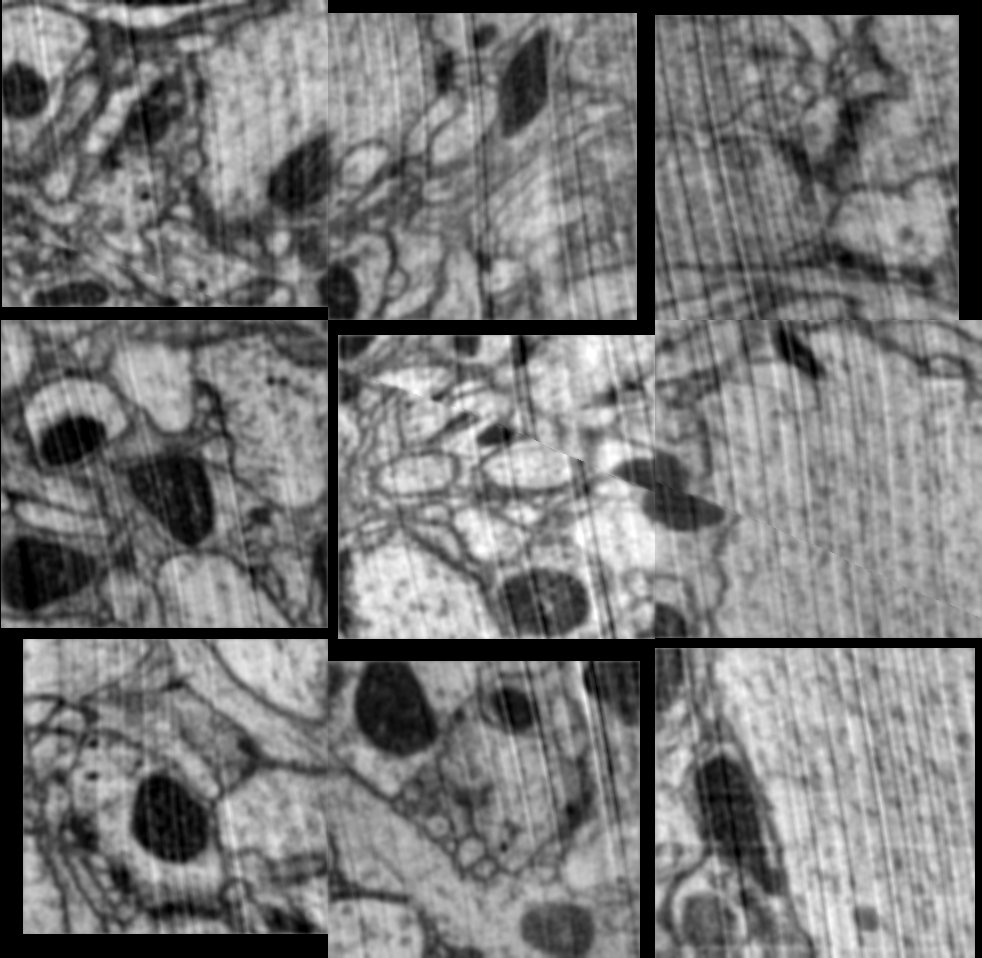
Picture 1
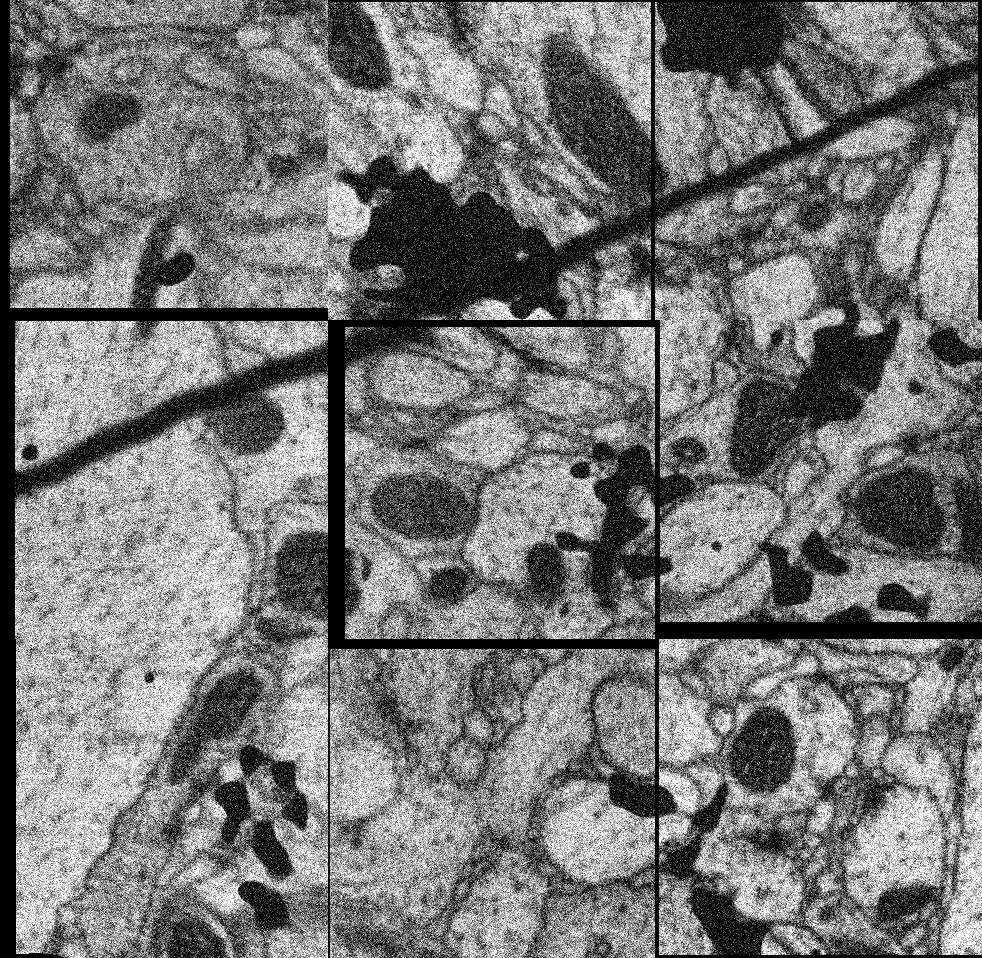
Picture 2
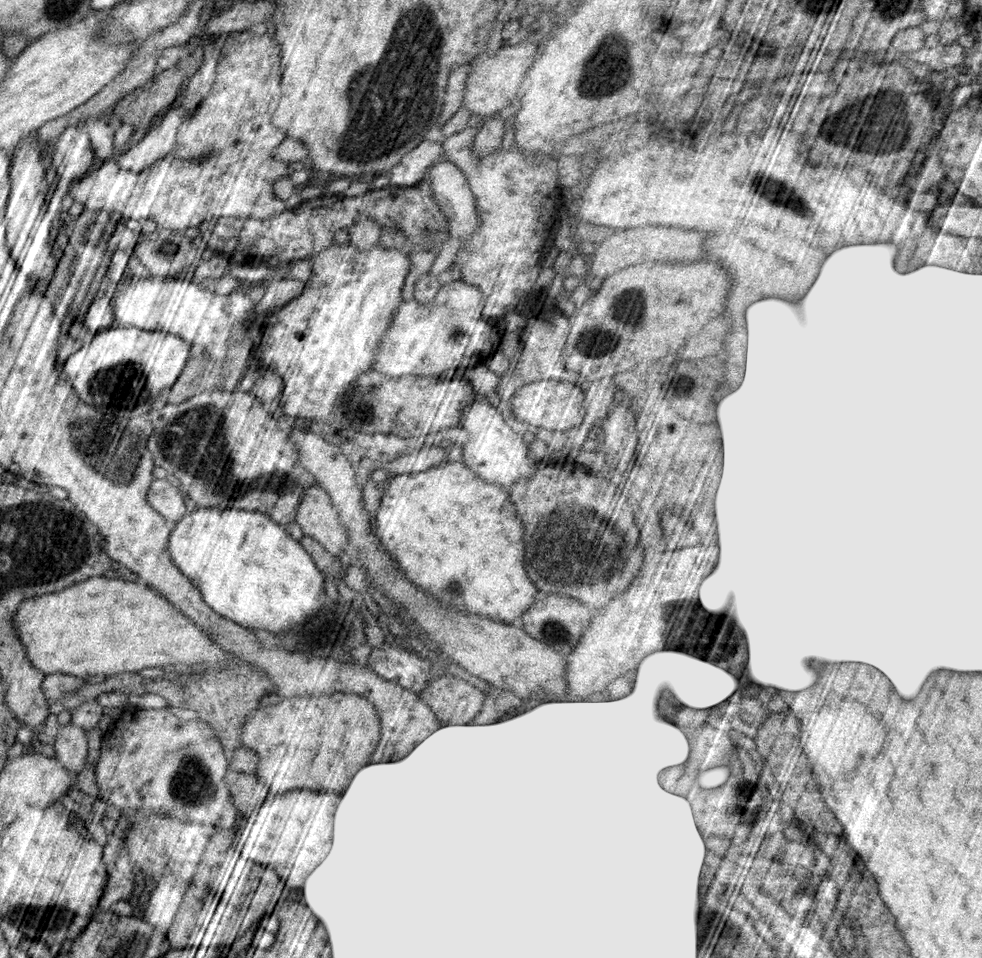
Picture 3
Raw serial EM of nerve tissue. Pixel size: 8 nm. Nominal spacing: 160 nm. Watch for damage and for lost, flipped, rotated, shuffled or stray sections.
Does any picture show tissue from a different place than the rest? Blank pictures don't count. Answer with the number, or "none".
none

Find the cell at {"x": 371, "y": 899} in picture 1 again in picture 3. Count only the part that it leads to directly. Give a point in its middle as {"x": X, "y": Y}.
{"x": 319, "y": 841}

